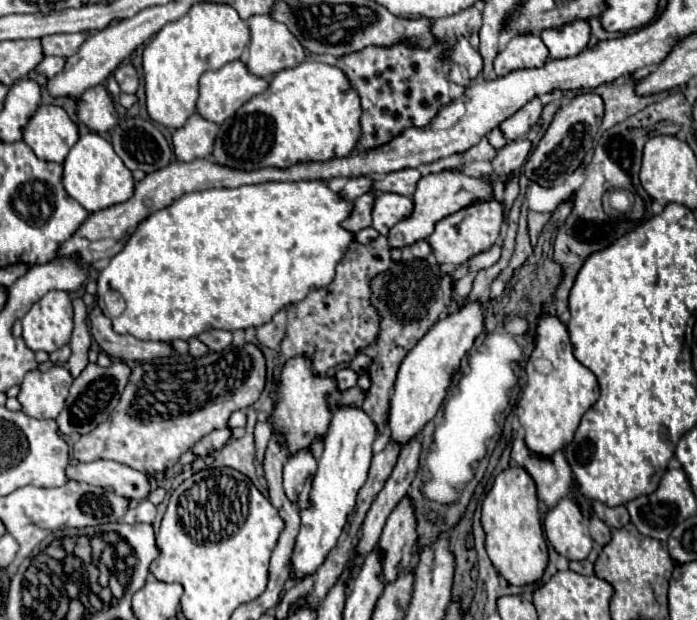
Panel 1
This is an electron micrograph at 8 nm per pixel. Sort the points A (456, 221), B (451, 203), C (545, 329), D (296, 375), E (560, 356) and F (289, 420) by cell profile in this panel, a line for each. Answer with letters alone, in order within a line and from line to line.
A
B
C E
D F

